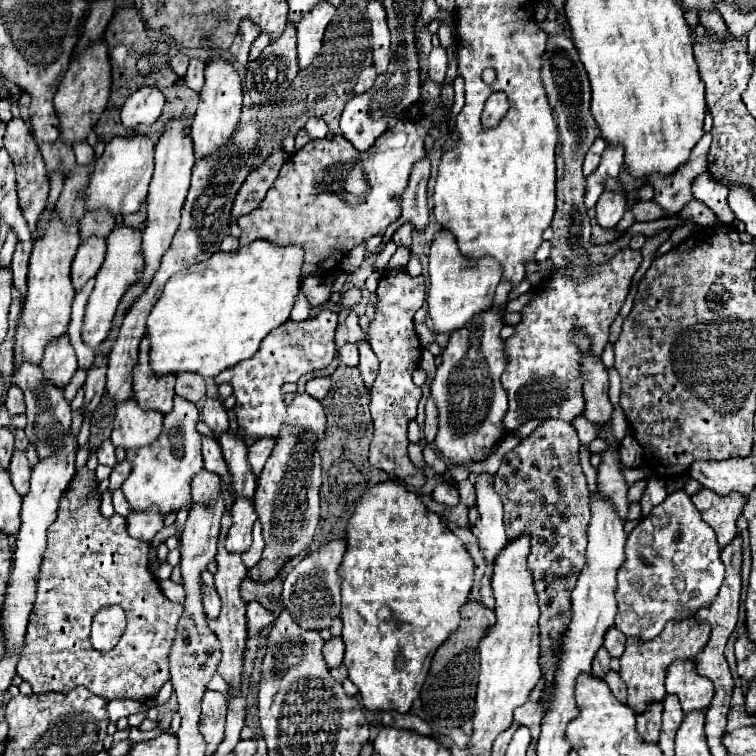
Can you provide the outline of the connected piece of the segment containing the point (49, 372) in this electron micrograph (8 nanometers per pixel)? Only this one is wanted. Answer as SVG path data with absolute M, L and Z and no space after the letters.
M63 335L61 339L55 339L55 343L45 347L41 369L43 369L43 377L51 385L63 389L69 383L69 379L77 371L77 357L67 335Z

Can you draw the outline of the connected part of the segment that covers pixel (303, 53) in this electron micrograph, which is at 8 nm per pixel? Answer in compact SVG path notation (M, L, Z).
M327 1L317 3L297 25L297 57L299 69L307 69L321 49L323 33L335 15L335 7Z

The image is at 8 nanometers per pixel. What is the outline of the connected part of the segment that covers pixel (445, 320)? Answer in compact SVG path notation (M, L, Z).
M439 231L429 251L429 321L435 333L453 333L469 323L475 315L489 311L495 287L501 281L501 267L493 259L469 263L457 249L455 237L449 231Z

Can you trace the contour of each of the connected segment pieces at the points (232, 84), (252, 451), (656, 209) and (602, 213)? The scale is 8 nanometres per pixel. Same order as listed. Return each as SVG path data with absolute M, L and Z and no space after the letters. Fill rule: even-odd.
M211 59L205 69L205 85L199 93L199 107L191 125L191 139L197 157L209 157L229 143L231 135L239 125L241 99L241 81L233 65L229 65L225 59Z
M257 439L253 445L249 445L249 465L251 465L251 471L255 473L255 477L261 475L271 451L275 447L275 441L273 439Z
M635 201L631 205L631 213L635 215L635 221L653 221L653 219L665 217L661 207L653 201Z
M605 191L595 205L597 223L603 229L613 229L627 211L627 207L627 197L621 191Z

